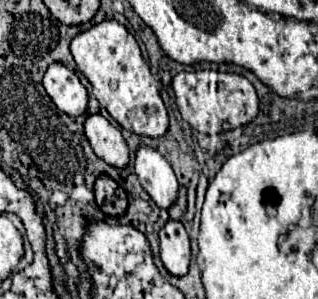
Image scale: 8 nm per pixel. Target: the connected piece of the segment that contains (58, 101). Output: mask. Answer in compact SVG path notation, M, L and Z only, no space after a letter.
M50 64L42 80L52 102L68 116L80 116L88 108L88 92L80 78L68 70L64 64Z

